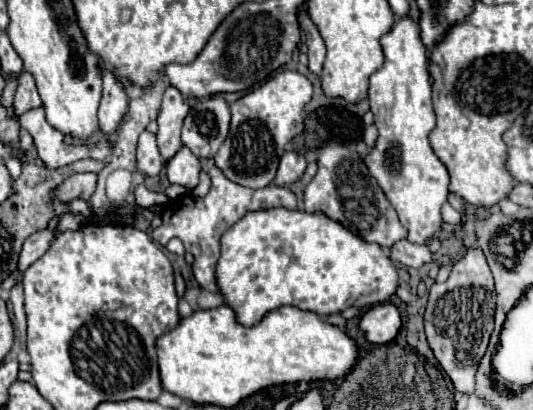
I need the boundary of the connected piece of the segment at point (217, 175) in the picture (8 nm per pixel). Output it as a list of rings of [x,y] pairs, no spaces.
[[[219,168],[209,170],[211,176],[211,190],[203,198],[193,198],[185,195],[185,198],[178,198],[171,201],[169,206],[163,210],[161,220],[163,224],[153,230],[153,240],[165,246],[173,236],[179,238],[185,246],[187,252],[195,256],[193,262],[193,276],[199,282],[199,286],[207,292],[217,292],[217,280],[215,280],[215,264],[219,258],[219,238],[225,230],[229,230],[237,220],[241,220],[247,212],[253,210],[269,210],[269,208],[287,208],[295,210],[297,208],[297,198],[289,188],[281,188],[275,184],[269,184],[261,190],[251,190],[245,186],[239,186],[223,176]]]

